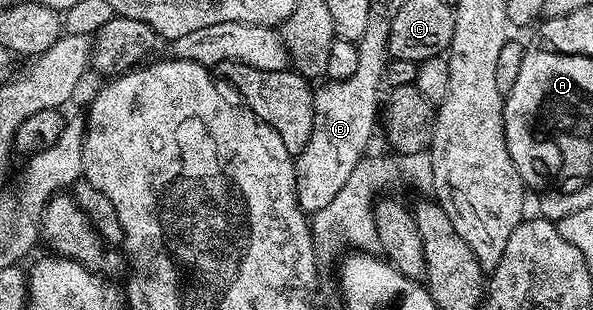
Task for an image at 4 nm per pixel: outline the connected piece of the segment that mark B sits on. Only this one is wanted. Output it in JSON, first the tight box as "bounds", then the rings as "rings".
{"bounds":[295,21,390,213],"rings":[[[373,21],[366,25],[360,42],[355,44],[358,53],[358,67],[350,77],[329,82],[329,87],[317,86],[314,91],[314,129],[306,149],[295,156],[296,192],[300,207],[306,213],[326,209],[334,201],[338,189],[350,181],[350,173],[365,158],[372,130],[378,127],[378,108],[382,103],[380,82],[386,79],[386,68],[390,62],[388,54],[387,22]]]}

